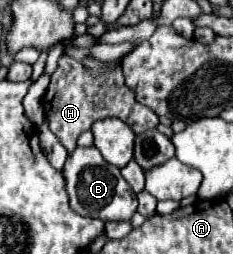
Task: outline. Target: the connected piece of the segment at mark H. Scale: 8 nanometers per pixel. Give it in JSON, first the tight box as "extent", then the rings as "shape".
{"extent":[44,54,158,152],"shape":[[[68,54],[60,56],[58,68],[50,76],[50,84],[44,94],[44,110],[46,110],[48,128],[58,136],[58,140],[68,152],[76,148],[76,140],[82,132],[90,130],[90,126],[96,120],[102,120],[108,116],[122,118],[136,134],[142,134],[144,130],[158,126],[158,116],[150,108],[138,104],[138,100],[134,98],[134,92],[126,88],[120,68],[116,68],[112,74],[92,78],[92,74]]]}

